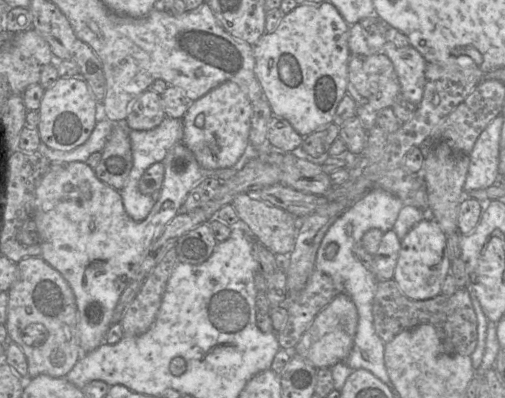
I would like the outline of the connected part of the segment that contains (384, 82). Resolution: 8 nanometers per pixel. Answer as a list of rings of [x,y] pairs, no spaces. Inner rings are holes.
[[[382,52],[372,55],[351,55],[348,64],[347,93],[354,99],[357,116],[363,128],[368,132],[377,125],[376,119],[379,111],[392,107],[401,93],[399,79],[389,57]]]

